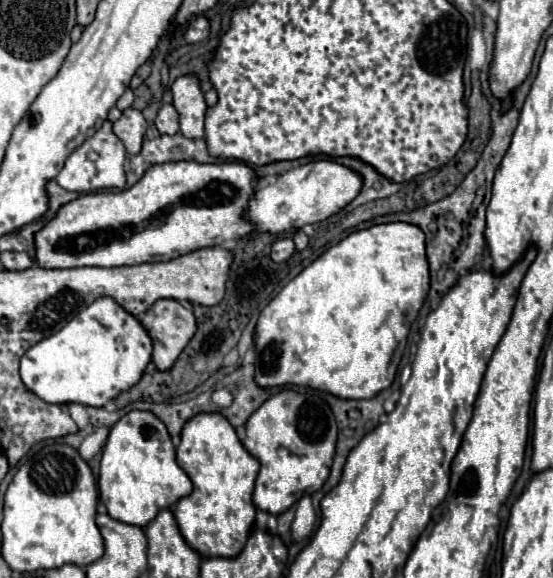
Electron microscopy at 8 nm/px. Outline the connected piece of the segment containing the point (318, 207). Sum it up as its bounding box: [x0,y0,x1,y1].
[247,158,363,234]

